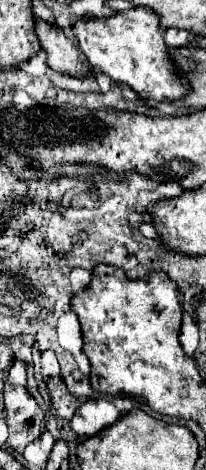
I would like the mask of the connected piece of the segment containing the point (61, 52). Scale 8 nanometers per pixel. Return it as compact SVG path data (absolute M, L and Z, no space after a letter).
M36 22L36 34L40 46L48 54L48 66L52 70L72 72L72 76L76 76L76 72L84 72L84 68L88 68L84 58L80 58L76 46L66 38L64 28L58 28L56 24L48 28L46 24Z

